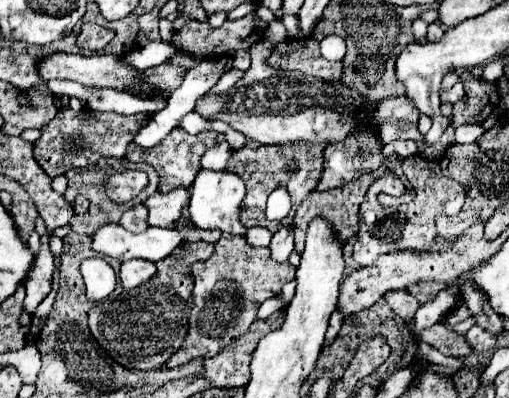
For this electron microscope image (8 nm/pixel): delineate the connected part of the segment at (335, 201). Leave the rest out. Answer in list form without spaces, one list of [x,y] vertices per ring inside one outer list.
[[[371,172],[371,174],[363,174],[361,178],[355,178],[351,182],[347,182],[345,186],[341,188],[335,188],[335,190],[325,190],[325,192],[311,192],[307,194],[307,198],[301,202],[301,206],[297,208],[297,214],[295,214],[295,224],[293,224],[293,230],[295,230],[295,250],[301,252],[303,250],[303,244],[305,244],[305,230],[307,230],[307,222],[313,218],[313,216],[325,216],[333,228],[337,230],[339,238],[343,238],[343,242],[347,242],[347,238],[355,236],[357,230],[359,230],[359,204],[363,202],[363,196],[367,192],[367,188],[371,186],[371,182],[377,178],[377,172]]]

